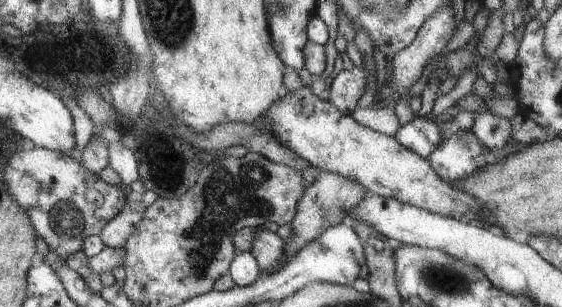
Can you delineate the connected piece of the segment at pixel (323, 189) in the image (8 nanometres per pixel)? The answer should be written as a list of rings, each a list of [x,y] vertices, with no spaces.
[[[317,171],[312,184],[306,184],[302,196],[297,202],[294,218],[290,221],[293,231],[292,239],[283,243],[285,257],[283,261],[272,271],[266,274],[274,273],[289,257],[298,252],[304,245],[318,238],[328,227],[340,224],[346,221],[346,215],[349,208],[359,203],[366,195],[366,189],[356,181],[350,180],[345,176],[326,172]]]

